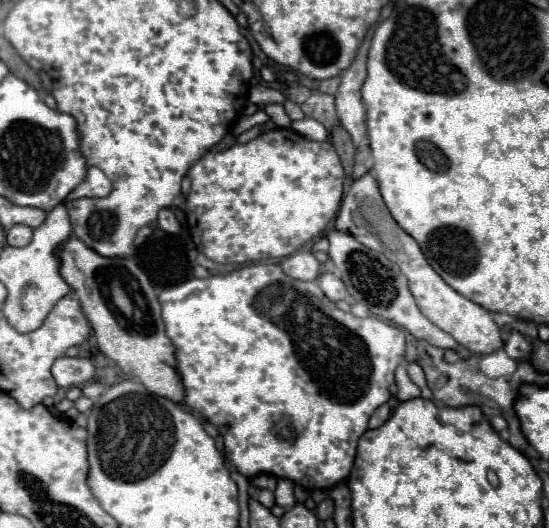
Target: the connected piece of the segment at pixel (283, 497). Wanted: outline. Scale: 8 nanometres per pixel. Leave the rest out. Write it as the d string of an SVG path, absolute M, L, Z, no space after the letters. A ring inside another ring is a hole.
M279 479L277 481L277 489L273 491L275 493L275 503L289 509L291 507L291 483L287 479Z

